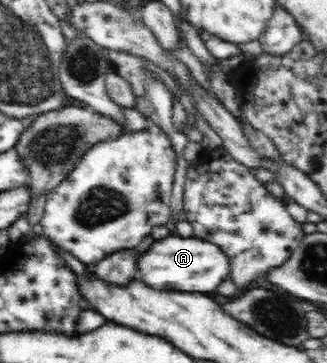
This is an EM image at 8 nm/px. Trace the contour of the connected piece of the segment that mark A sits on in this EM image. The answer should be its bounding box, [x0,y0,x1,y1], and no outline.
[136,234,230,295]

